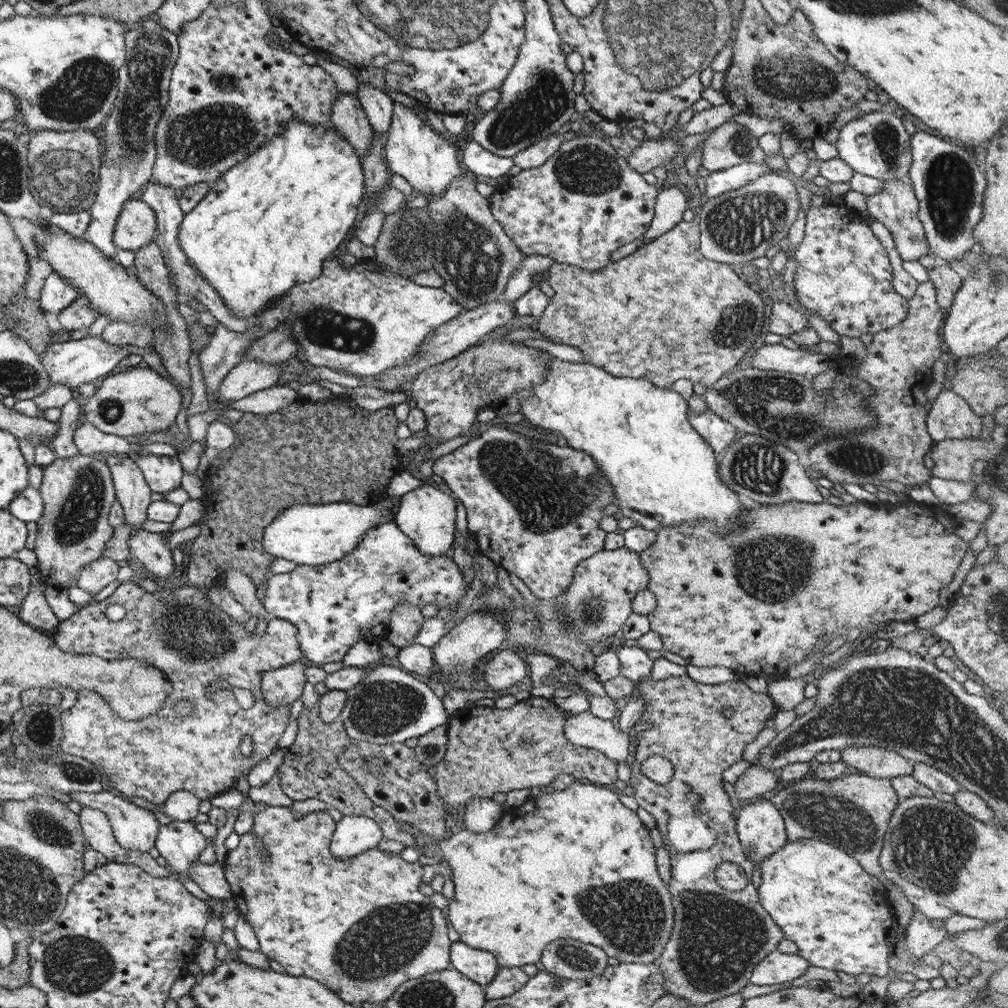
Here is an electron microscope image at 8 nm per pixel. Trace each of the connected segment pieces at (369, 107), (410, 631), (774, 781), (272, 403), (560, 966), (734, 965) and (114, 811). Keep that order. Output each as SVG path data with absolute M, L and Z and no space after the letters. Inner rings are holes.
M358 83L357 96L369 124L377 134L386 135L390 129L394 111L394 101L373 83Z
M401 602L394 606L389 617L389 632L386 635L390 643L398 649L411 645L411 639L422 629L425 618L421 608L410 602Z
M751 765L739 776L734 784L734 790L738 799L753 799L774 790L779 782L779 772L768 769L766 765Z
M288 386L271 387L255 393L252 393L239 401L229 405L231 408L241 410L244 413L252 414L270 414L299 400L298 392Z
M570 937L550 941L540 962L549 973L572 980L596 977L609 965L604 949Z
M688 674L673 676L662 680L652 678L642 679L635 682L644 701L646 708L642 722L647 722L649 728L641 731L638 735L635 760L632 765L630 786L634 788L636 802L652 814L656 820L656 827L660 830L663 847L668 849L671 860L671 878L667 882L668 891L674 907L674 930L667 940L665 948L658 960L658 965L664 971L664 987L668 994L682 997L686 1006L702 1005L710 1003L723 996L736 994L750 982L754 967L765 957L778 948L778 944L785 939L784 931L761 905L759 894L749 881L747 888L739 891L728 891L718 885L716 870L722 862L736 862L749 877L756 863L746 858L743 846L740 844L736 833L736 820L734 819L734 807L730 803L731 798L724 791L721 772L730 768L732 764L743 760L745 746L750 744L758 734L765 729L765 723L779 710L770 695L754 692L742 681L730 681L722 684L700 684L692 680ZM724 708L732 708L732 716L725 716ZM650 755L662 755L670 760L672 775L666 784L658 784L650 778L643 776L641 771L642 762ZM689 792L696 792L700 796L698 804L692 804L687 799ZM690 816L708 816L714 822L714 832L718 835L714 844L706 850L688 850L682 852L672 846L669 840L670 820Z
M108 791L99 793L70 792L72 800L85 807L100 809L110 819L112 832L116 841L130 851L142 851L148 854L150 849L156 844L156 837L163 818L156 812L140 807L130 801L130 798L116 796Z

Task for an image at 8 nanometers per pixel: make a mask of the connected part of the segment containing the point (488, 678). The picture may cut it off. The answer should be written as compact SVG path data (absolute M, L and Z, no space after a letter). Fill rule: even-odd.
M515 648L505 649L481 668L481 680L496 692L513 691L515 684L526 677L526 664Z

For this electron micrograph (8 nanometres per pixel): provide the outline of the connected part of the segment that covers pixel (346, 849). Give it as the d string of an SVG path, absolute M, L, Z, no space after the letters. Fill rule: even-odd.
M343 815L337 822L330 851L337 860L343 860L378 846L382 838L382 828L371 818L362 815Z

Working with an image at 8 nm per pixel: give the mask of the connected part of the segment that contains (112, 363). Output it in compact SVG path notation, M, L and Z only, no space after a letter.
M88 335L80 340L69 340L54 343L46 348L45 357L41 358L42 365L51 379L51 385L62 384L67 388L79 387L84 383L92 383L103 374L107 374L116 368L120 360L124 360L128 354L138 354L140 347L136 345L112 345L102 339L102 335Z

